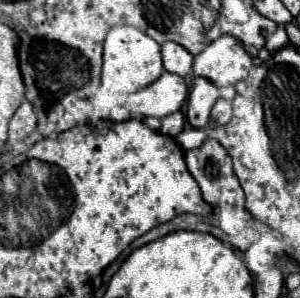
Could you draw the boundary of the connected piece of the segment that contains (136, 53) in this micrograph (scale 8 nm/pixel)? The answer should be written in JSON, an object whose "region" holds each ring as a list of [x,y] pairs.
{"region":[[[131,25],[111,27],[105,45],[103,45],[103,67],[101,67],[101,85],[109,88],[109,95],[112,93],[135,93],[143,89],[147,83],[157,79],[163,71],[159,45],[147,37],[143,31]]]}

